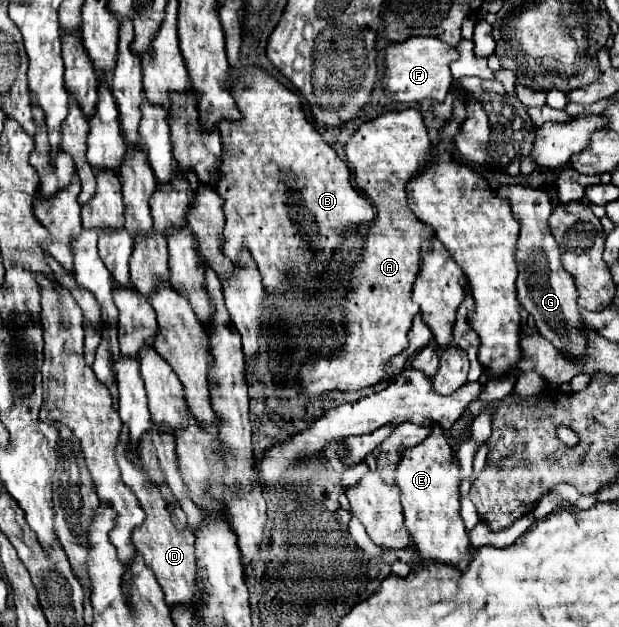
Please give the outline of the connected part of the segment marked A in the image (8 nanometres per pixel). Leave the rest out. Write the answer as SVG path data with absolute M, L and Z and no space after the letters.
M409 108L403 112L387 112L383 116L377 116L365 122L347 142L345 154L349 164L355 162L351 164L355 172L355 182L367 194L367 198L371 198L377 210L377 218L375 218L375 226L371 226L365 238L363 260L355 264L355 278L351 282L349 296L347 296L345 318L343 318L343 324L347 328L347 342L341 346L341 350L333 358L317 358L313 368L305 366L301 370L301 386L309 394L321 394L329 390L361 390L367 386L375 386L377 382L383 380L391 358L401 354L409 346L407 330L411 328L413 316L419 312L419 308L411 300L411 288L419 270L421 244L432 238L432 230L429 226L425 226L418 219L413 222L413 212L407 206L407 192L405 192L407 180L415 178L435 158L433 146L429 142L427 130L423 126L423 116L419 114L419 110Z

